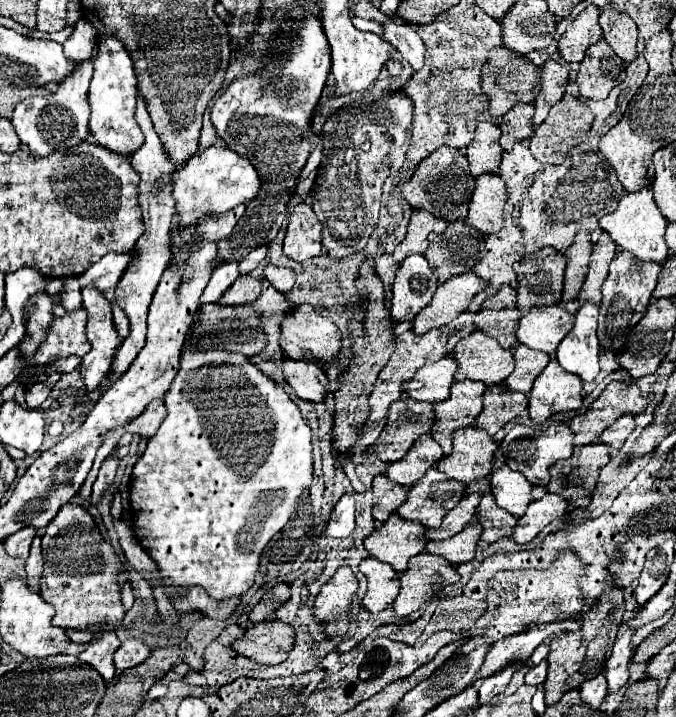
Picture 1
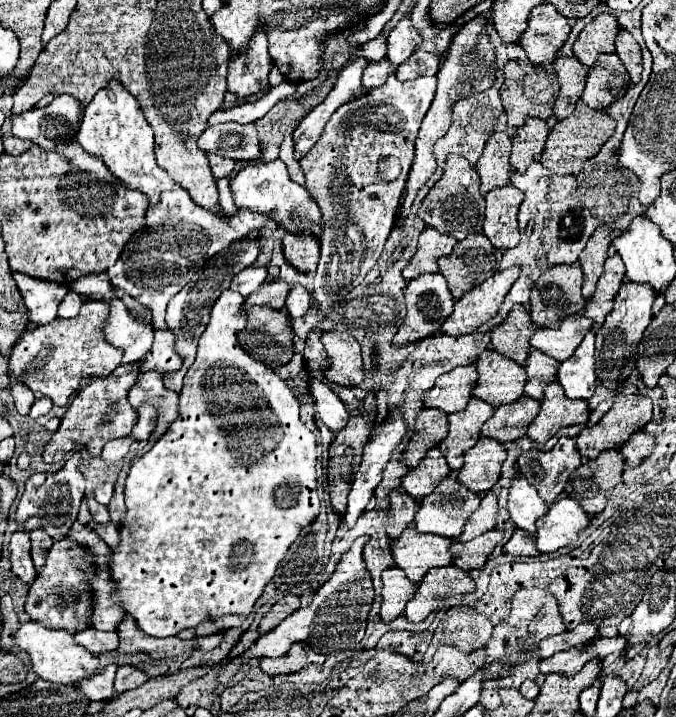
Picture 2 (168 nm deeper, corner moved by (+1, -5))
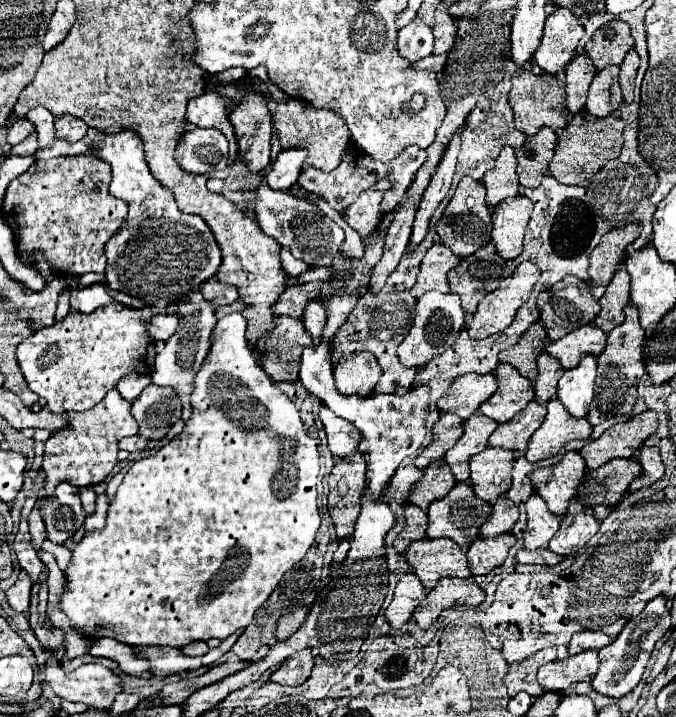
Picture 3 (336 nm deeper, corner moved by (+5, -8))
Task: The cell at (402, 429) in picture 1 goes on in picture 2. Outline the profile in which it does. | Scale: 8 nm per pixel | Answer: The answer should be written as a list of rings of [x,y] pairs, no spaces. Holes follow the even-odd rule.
[[[425,409],[419,413],[415,433],[409,449],[403,453],[403,461],[409,467],[417,467],[425,453],[437,447],[447,437],[447,413],[439,409]]]

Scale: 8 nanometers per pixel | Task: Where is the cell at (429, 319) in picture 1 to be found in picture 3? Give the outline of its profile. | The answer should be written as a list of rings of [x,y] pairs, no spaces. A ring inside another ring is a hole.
[[[521,262],[511,276],[501,280],[501,286],[497,290],[483,296],[475,314],[465,322],[465,330],[469,332],[469,338],[487,338],[489,334],[497,334],[497,332],[505,330],[505,326],[511,324],[511,318],[515,316],[515,310],[529,298],[529,294],[533,290],[533,284],[537,280],[539,280],[537,266],[533,262]]]

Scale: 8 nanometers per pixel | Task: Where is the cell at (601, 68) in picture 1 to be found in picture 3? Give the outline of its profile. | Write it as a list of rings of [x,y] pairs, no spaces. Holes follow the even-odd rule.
[[[607,66],[599,70],[589,86],[585,110],[591,116],[609,116],[623,102],[619,88],[619,66]]]

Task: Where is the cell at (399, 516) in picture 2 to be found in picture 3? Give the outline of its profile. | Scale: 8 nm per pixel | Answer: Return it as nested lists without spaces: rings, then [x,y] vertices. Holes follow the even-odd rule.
[[[405,504],[403,514],[405,514],[405,528],[393,542],[393,548],[397,552],[405,552],[411,540],[425,538],[425,526],[427,526],[427,514],[419,506]]]

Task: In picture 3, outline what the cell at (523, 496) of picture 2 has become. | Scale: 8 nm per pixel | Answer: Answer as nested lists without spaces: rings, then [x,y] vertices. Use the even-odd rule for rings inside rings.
[[[531,494],[525,500],[525,510],[527,510],[527,530],[523,532],[523,542],[527,550],[535,548],[547,548],[547,542],[559,528],[559,516],[551,514],[539,498],[539,494]]]

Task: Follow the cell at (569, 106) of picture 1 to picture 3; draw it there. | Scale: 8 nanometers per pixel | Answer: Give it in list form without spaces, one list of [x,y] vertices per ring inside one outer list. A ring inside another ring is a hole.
[[[581,110],[559,132],[555,154],[553,154],[553,160],[549,162],[549,174],[555,180],[565,182],[565,184],[587,186],[591,182],[591,178],[595,176],[595,172],[609,158],[615,158],[619,154],[619,150],[623,146],[623,138],[621,138],[623,126],[625,126],[625,122],[613,114],[609,114],[605,118],[591,118],[591,114]]]

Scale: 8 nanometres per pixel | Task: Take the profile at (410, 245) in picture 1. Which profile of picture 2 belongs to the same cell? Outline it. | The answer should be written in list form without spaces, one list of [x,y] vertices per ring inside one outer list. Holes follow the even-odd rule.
[[[427,227],[419,235],[419,249],[411,263],[405,267],[403,277],[405,279],[415,279],[415,275],[425,275],[425,273],[437,273],[437,259],[451,255],[455,247],[455,239],[449,235],[441,235],[439,231]]]

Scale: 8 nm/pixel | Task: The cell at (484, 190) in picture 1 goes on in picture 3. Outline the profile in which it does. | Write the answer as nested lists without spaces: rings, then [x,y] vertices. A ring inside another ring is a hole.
[[[525,196],[505,198],[491,210],[493,232],[491,238],[495,242],[497,254],[503,260],[513,260],[523,250],[523,232],[529,222],[531,200]]]

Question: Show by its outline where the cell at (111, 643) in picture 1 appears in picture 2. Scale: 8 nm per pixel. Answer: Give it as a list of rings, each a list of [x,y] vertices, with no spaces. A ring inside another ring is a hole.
[[[109,665],[103,673],[91,677],[91,679],[85,679],[85,681],[79,685],[81,695],[83,695],[87,701],[107,701],[107,699],[111,699],[111,697],[113,697],[115,671],[117,671],[117,665]]]

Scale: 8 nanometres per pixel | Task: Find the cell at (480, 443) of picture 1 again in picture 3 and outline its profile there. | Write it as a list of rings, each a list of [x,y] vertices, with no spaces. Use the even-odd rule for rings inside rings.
[[[487,446],[483,452],[475,454],[469,460],[471,466],[471,488],[475,496],[485,502],[495,502],[501,494],[505,494],[511,486],[511,468],[515,456],[511,450],[505,448],[491,448]]]

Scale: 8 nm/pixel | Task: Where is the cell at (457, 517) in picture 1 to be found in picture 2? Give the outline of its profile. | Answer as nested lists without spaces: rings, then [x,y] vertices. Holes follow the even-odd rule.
[[[489,491],[483,499],[479,509],[475,511],[475,515],[469,517],[463,535],[459,537],[459,541],[471,541],[491,529],[495,529],[497,525],[497,513],[499,513],[499,503],[497,503],[497,495],[493,491]]]

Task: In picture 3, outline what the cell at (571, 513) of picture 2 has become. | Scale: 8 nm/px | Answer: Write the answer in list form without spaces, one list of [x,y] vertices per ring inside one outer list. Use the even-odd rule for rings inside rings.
[[[573,502],[569,512],[561,516],[557,534],[549,540],[549,550],[559,556],[575,554],[593,534],[597,534],[599,522],[593,518],[593,510]]]

